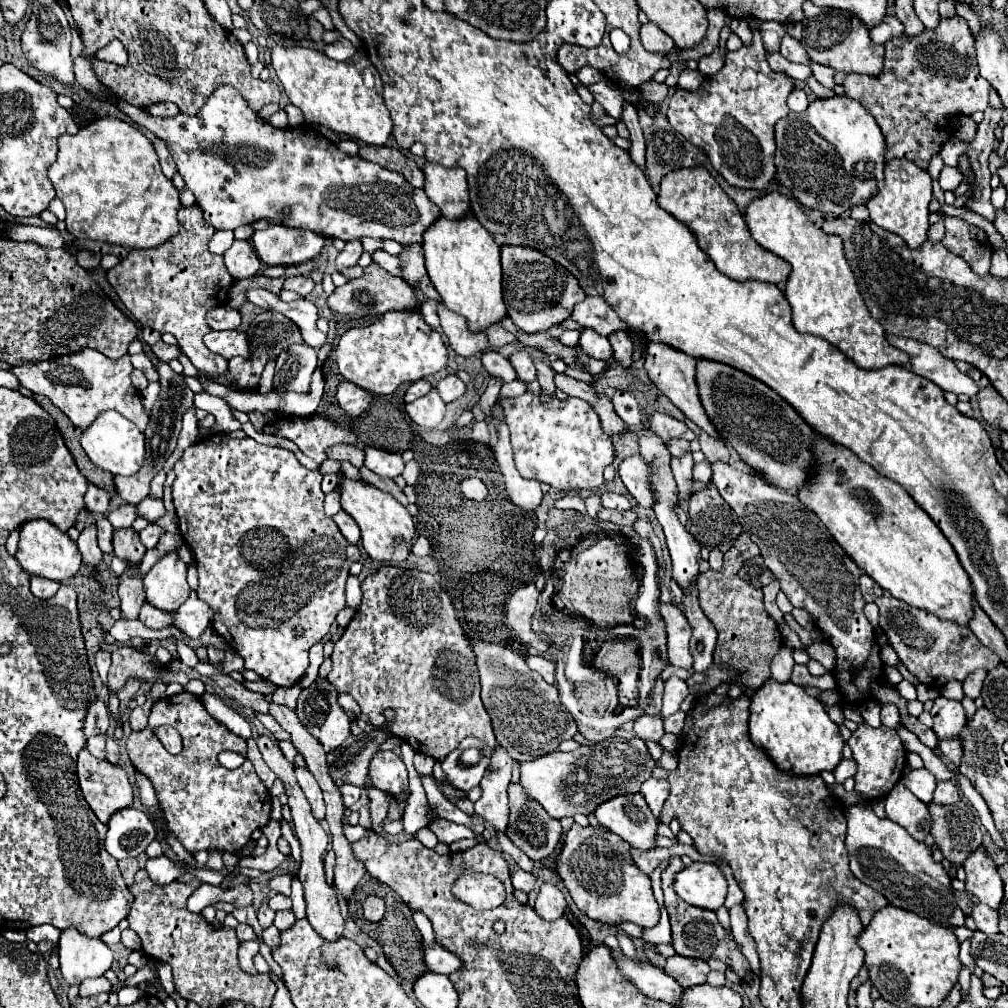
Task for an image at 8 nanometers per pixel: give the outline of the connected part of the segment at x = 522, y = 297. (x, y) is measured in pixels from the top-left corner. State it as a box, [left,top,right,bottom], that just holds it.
[501,246,585,332]

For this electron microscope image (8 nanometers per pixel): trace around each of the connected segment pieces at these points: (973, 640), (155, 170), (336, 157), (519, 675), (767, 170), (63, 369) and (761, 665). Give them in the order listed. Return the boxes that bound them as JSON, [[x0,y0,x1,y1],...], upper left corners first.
[[875,592,1001,690],[49,118,179,248],[103,86,439,246],[473,642,577,762],[667,18,793,190],[9,348,149,430],[697,532,783,688]]

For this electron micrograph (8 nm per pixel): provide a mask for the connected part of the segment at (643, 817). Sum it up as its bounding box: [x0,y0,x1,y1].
[595,794,657,850]

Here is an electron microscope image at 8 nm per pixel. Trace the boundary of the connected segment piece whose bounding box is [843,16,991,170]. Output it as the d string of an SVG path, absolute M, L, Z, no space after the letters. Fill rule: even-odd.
M961 16L941 18L937 28L923 30L921 34L913 38L909 38L907 34L901 34L899 38L891 38L885 44L883 72L877 78L864 74L848 74L843 82L843 88L845 88L845 96L857 100L873 114L873 118L883 130L883 136L887 134L885 136L885 160L905 158L917 164L921 170L927 170L929 160L951 138L951 134L947 134L949 120L959 114L971 116L977 110L985 110L989 104L989 90L991 90L989 82L985 82L985 78L981 78L977 70L975 40L969 34L967 22Z

